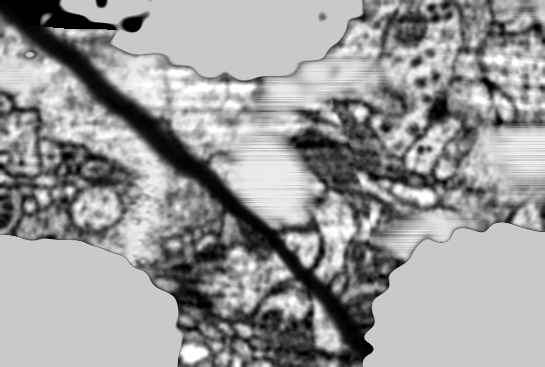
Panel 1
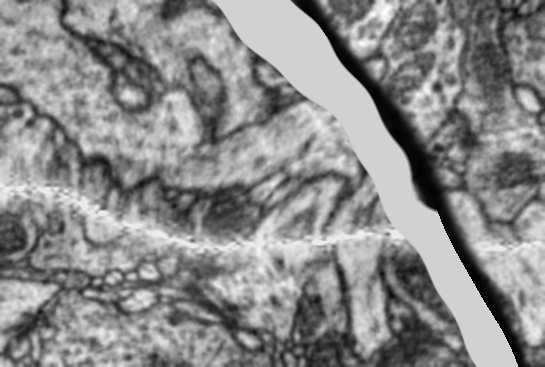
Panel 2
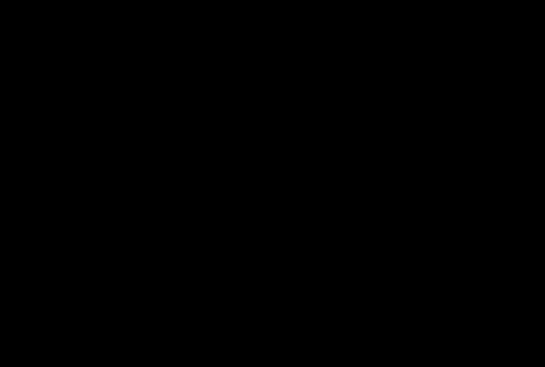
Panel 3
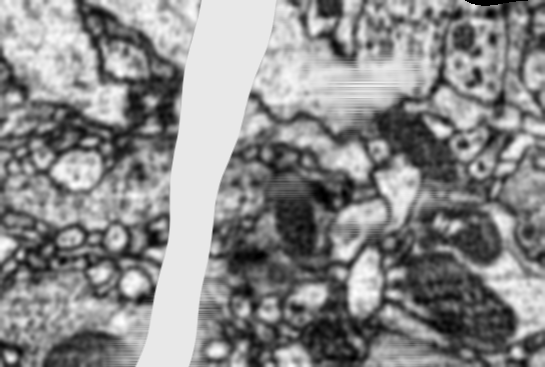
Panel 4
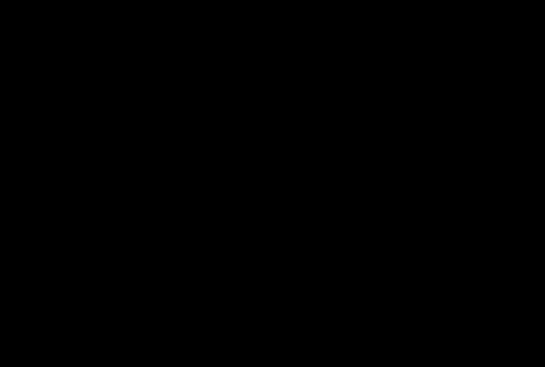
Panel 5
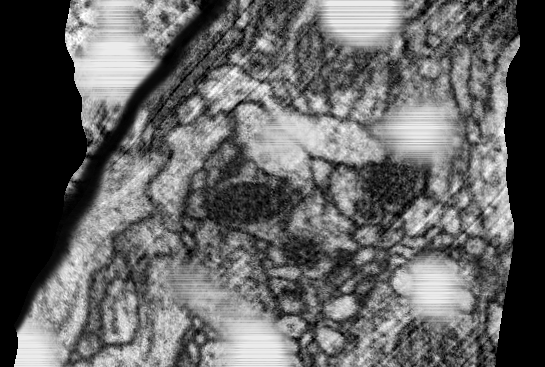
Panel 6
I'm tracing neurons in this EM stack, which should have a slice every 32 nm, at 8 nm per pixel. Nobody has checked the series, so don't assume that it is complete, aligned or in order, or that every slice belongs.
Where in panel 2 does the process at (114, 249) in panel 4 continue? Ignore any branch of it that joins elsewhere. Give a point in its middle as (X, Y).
(150, 274)

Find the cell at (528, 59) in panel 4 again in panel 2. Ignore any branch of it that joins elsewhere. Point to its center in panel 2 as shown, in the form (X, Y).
(534, 48)

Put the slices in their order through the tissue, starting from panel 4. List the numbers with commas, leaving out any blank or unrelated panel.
4, 6, 1, 2

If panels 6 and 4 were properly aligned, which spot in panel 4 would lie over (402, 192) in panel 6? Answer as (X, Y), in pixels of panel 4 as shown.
(320, 346)

